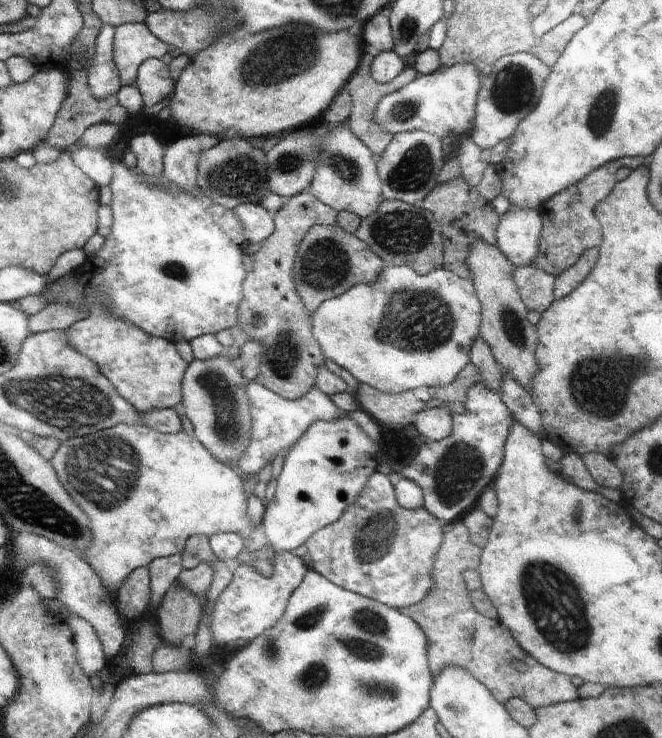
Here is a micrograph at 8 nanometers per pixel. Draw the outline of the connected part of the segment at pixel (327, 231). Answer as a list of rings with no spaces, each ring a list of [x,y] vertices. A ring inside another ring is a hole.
[[[314,225],[298,244],[294,268],[294,286],[302,304],[315,311],[325,300],[336,298],[357,284],[374,284],[387,263],[355,234],[334,226]]]

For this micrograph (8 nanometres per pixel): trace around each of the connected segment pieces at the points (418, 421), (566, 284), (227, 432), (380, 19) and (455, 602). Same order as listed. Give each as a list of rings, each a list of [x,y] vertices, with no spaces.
[[[428,407],[412,417],[414,426],[420,434],[434,441],[450,436],[454,422],[452,414],[445,407]]]
[[[599,247],[585,250],[578,259],[578,262],[563,270],[556,279],[556,286],[554,288],[554,300],[562,300],[568,294],[574,292],[579,284],[590,274],[592,268],[596,264],[599,255]]]
[[[218,356],[206,360],[194,359],[182,377],[182,400],[185,415],[194,427],[195,437],[224,466],[238,466],[242,454],[252,440],[250,400],[246,396],[246,378],[237,360]]]
[[[376,13],[362,27],[363,44],[373,53],[392,51],[395,45],[388,16]]]
[[[458,520],[449,524],[434,558],[434,584],[430,592],[415,606],[398,608],[424,632],[432,676],[450,664],[466,668],[500,704],[511,698],[520,698],[535,709],[578,699],[577,687],[569,677],[542,666],[514,642],[508,628],[499,619],[490,619],[474,608],[462,574],[466,570],[478,570],[480,554],[481,548],[470,540],[464,523]]]

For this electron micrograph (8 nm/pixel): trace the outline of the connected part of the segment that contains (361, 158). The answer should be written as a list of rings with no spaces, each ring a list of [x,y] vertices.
[[[346,124],[330,126],[330,128],[312,128],[312,132],[326,140],[324,148],[318,156],[318,166],[314,170],[314,178],[308,191],[335,211],[346,210],[357,215],[361,220],[368,218],[378,210],[384,202],[382,184],[378,178],[378,157],[349,129]]]

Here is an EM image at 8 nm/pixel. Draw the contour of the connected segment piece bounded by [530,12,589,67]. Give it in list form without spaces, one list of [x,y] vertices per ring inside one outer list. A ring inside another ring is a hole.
[[[578,12],[570,15],[564,22],[545,32],[538,42],[532,46],[530,52],[540,58],[546,66],[554,66],[560,54],[564,52],[566,44],[578,30],[582,30],[589,23],[589,20]]]

